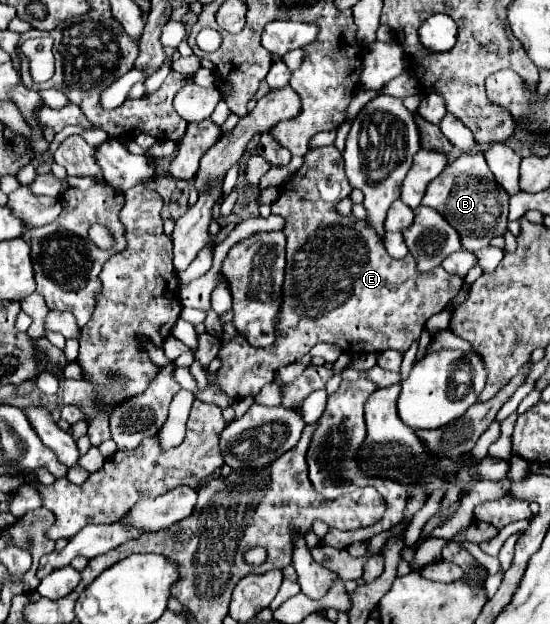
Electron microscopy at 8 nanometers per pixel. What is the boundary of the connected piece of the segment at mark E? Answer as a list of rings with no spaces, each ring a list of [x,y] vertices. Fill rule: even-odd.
[[[327,145],[327,147],[319,147],[319,149],[309,151],[309,153],[304,156],[303,167],[301,167],[285,185],[281,185],[281,189],[279,189],[279,199],[271,205],[271,213],[273,213],[273,215],[281,215],[281,217],[285,219],[283,233],[285,233],[285,237],[287,237],[287,269],[285,269],[283,307],[281,307],[281,313],[279,313],[281,323],[279,323],[279,327],[277,327],[277,341],[275,341],[271,347],[267,347],[267,349],[257,349],[257,347],[251,347],[251,345],[245,341],[245,337],[239,333],[239,335],[237,335],[235,339],[231,339],[229,343],[221,343],[221,349],[219,349],[219,355],[217,355],[217,357],[223,361],[223,367],[217,371],[217,383],[219,383],[219,387],[221,387],[229,397],[257,395],[259,389],[261,389],[263,385],[267,385],[267,383],[271,383],[271,381],[275,379],[275,371],[277,371],[279,367],[283,367],[283,365],[287,365],[287,363],[293,363],[295,359],[307,355],[309,349],[315,347],[317,343],[331,343],[331,345],[337,345],[337,347],[341,347],[341,349],[343,349],[345,353],[349,353],[349,355],[381,353],[381,351],[387,351],[387,349],[397,349],[397,351],[405,353],[405,351],[411,347],[411,343],[419,339],[421,329],[425,327],[425,321],[427,321],[431,315],[439,313],[439,311],[441,311],[441,309],[459,293],[461,283],[463,283],[461,277],[447,273],[443,267],[433,269],[433,273],[417,273],[413,255],[407,255],[405,259],[399,259],[399,261],[391,259],[391,257],[387,255],[387,251],[385,251],[381,239],[377,237],[377,233],[373,233],[373,229],[369,229],[369,223],[359,221],[357,217],[343,217],[343,215],[339,215],[339,213],[337,213],[337,203],[339,203],[341,199],[349,197],[351,191],[353,191],[353,187],[349,185],[349,181],[347,181],[347,177],[345,177],[345,171],[343,171],[343,157],[341,157],[341,151],[339,151],[335,145]],[[323,183],[335,183],[335,203],[323,197],[323,193],[321,193],[321,189],[323,189],[321,185],[323,185]]]

